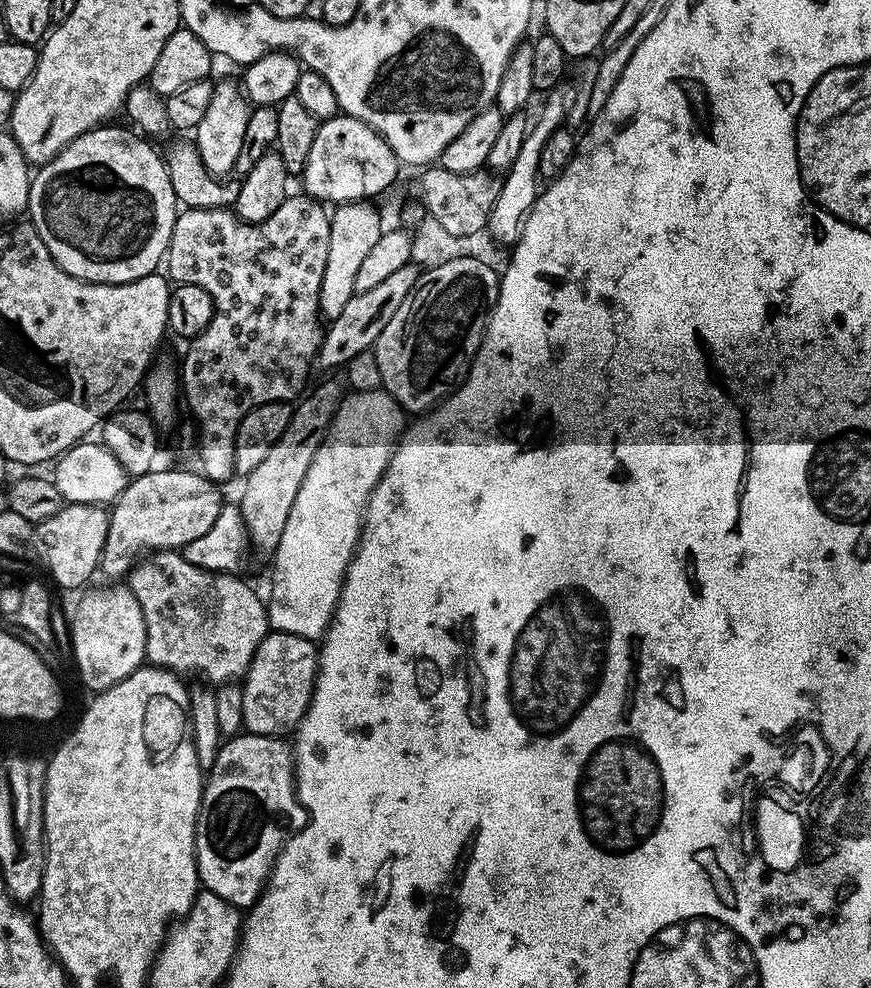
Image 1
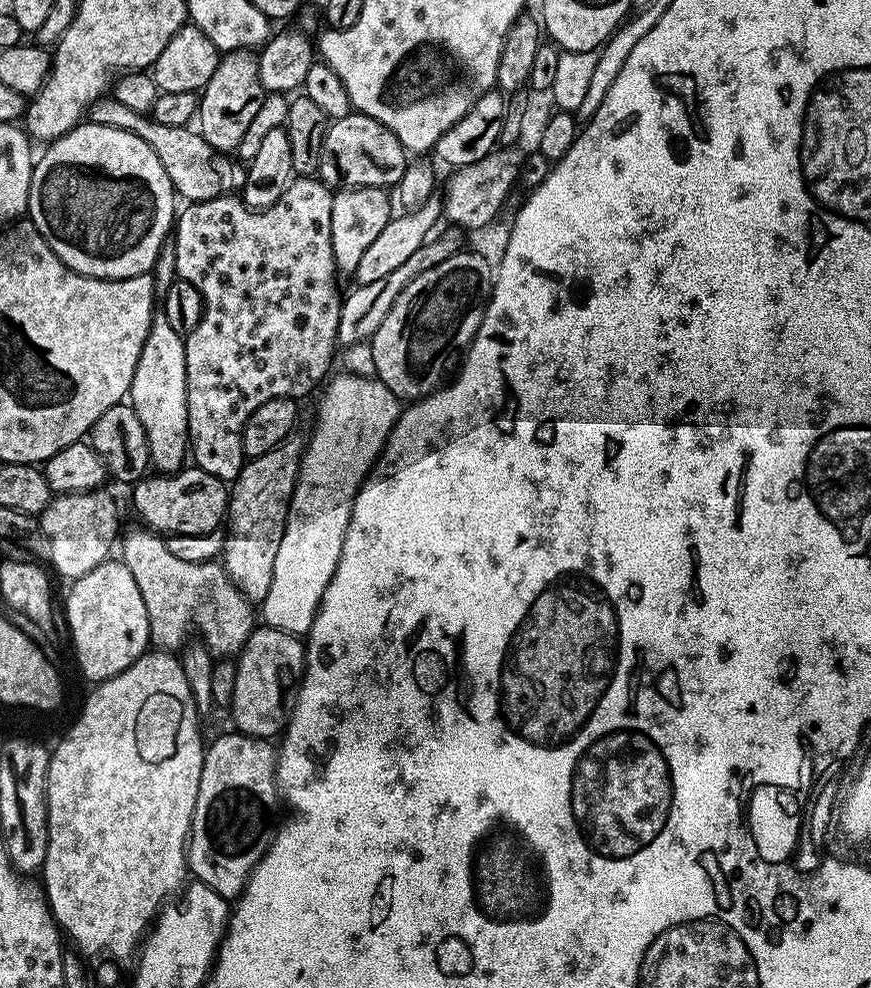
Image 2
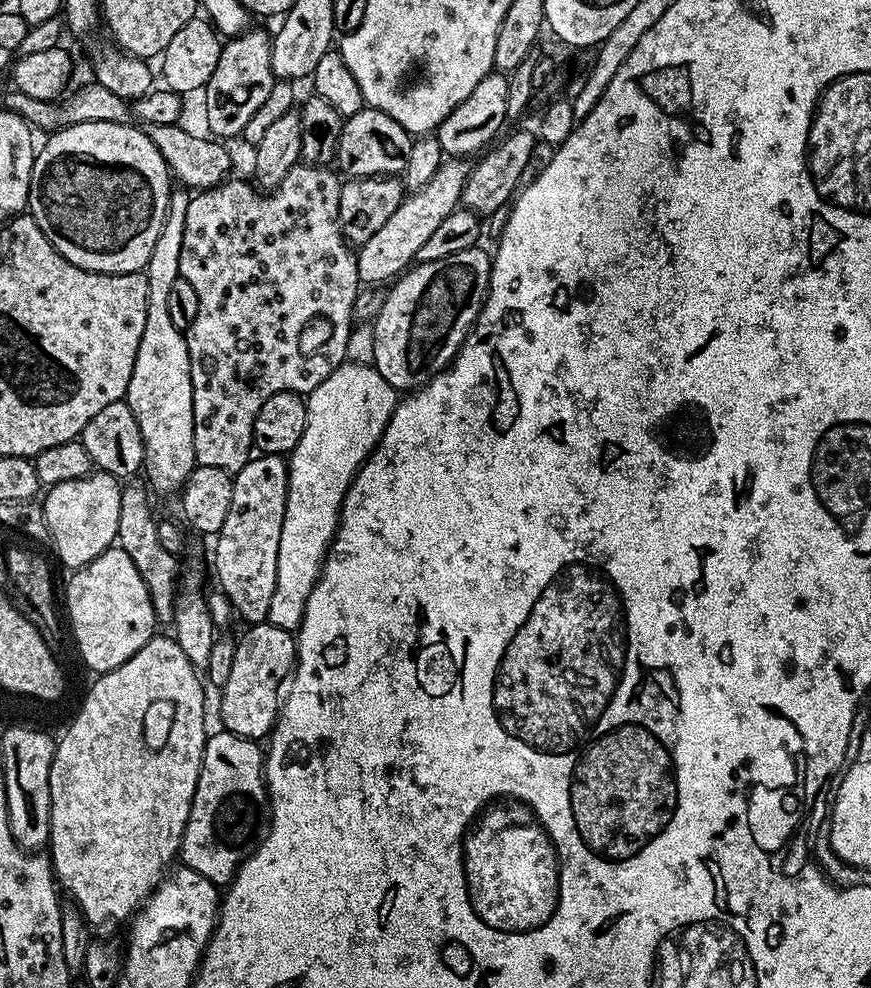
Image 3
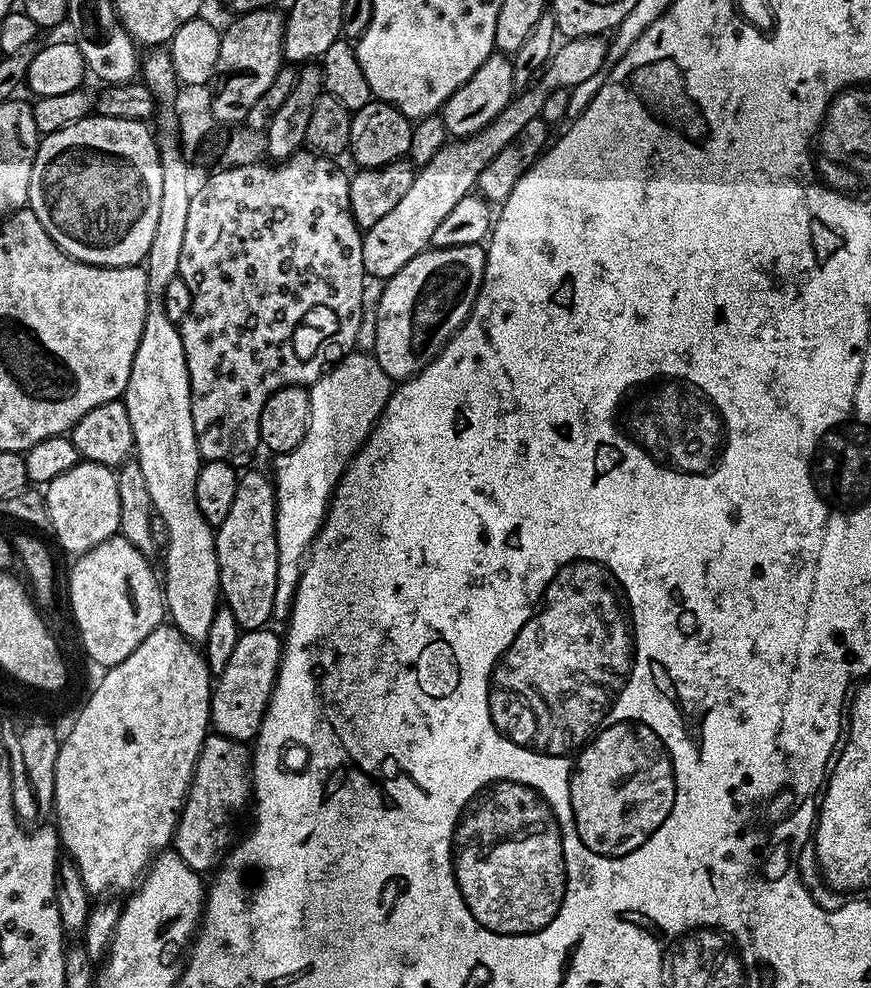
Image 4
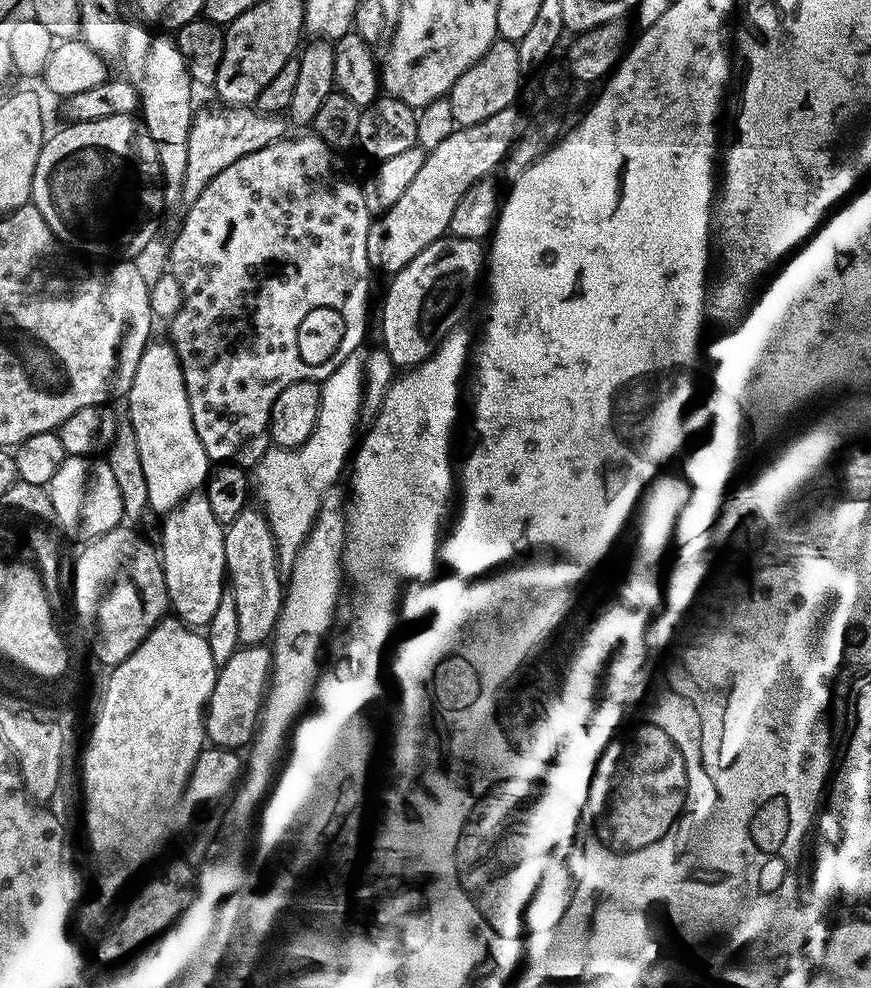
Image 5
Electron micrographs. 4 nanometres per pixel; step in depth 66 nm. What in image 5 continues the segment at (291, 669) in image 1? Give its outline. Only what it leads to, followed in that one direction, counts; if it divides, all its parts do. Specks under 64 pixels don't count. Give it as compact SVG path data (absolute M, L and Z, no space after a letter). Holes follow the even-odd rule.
M264 644L237 647L228 661L219 665L214 688L204 706L204 736L209 745L240 750L249 743L259 719L270 667L271 653Z

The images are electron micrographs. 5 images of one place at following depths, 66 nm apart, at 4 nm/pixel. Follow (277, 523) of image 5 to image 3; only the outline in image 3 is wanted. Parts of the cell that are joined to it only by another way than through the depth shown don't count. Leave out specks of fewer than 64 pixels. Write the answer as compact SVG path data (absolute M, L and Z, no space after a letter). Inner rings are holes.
M345 362L339 364L330 375L320 383L313 392L307 393L306 403L309 409L308 421L306 422L306 430L302 430L302 438L298 442L298 446L294 446L294 450L287 457L288 462L288 493L286 494L286 514L282 518L282 538L278 538L278 582L274 582L274 595L270 602L270 614L267 623L278 626L282 630L295 633L300 627L304 611L306 610L306 602L310 598L310 590L314 590L316 580L320 576L320 566L324 562L324 557L328 554L328 547L331 546L336 535L336 526L340 519L340 508L344 504L344 499L348 493L348 487L352 485L352 480L356 476L356 471L364 464L364 459L370 455L376 448L376 443L382 438L382 434L386 430L386 426L390 422L390 418L394 414L398 403L397 389L390 386L390 382L386 382L386 378L382 378L382 374L378 374L378 370L371 363L351 364ZM316 408L332 408L332 412L316 412Z

